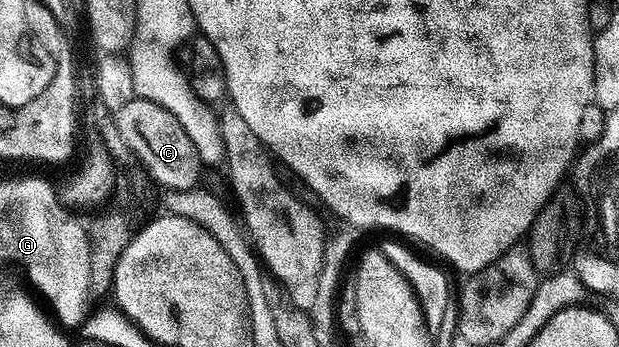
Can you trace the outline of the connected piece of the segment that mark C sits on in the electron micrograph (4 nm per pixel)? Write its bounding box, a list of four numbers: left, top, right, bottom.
[115,98,203,192]

